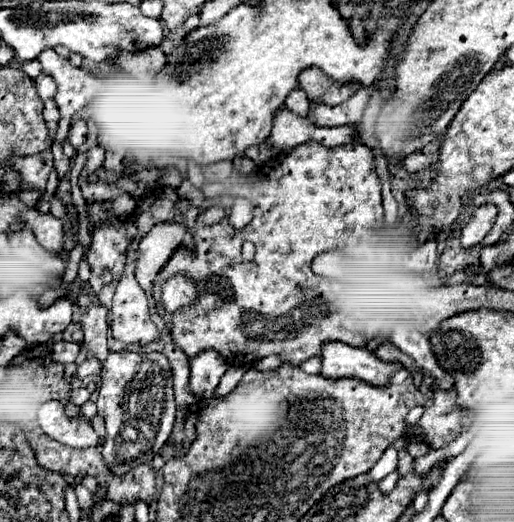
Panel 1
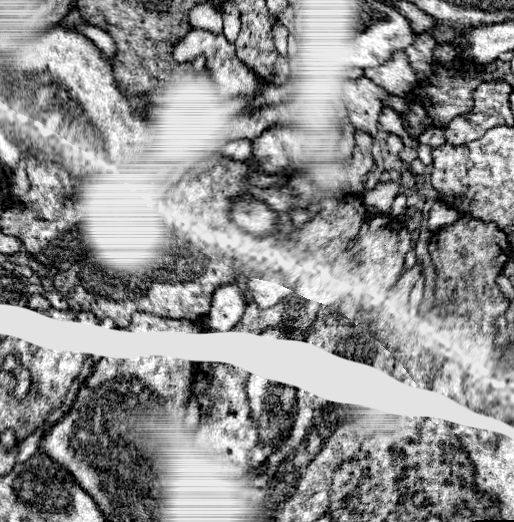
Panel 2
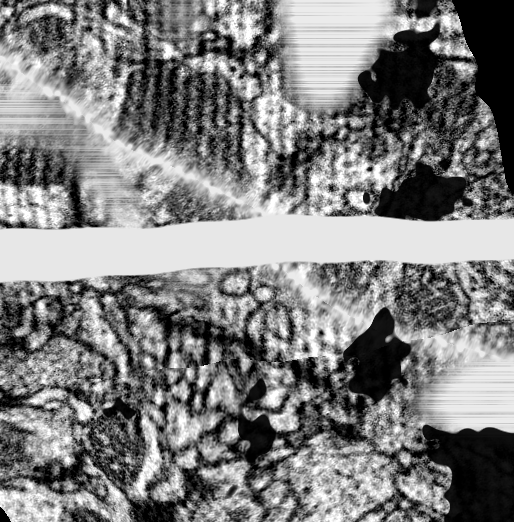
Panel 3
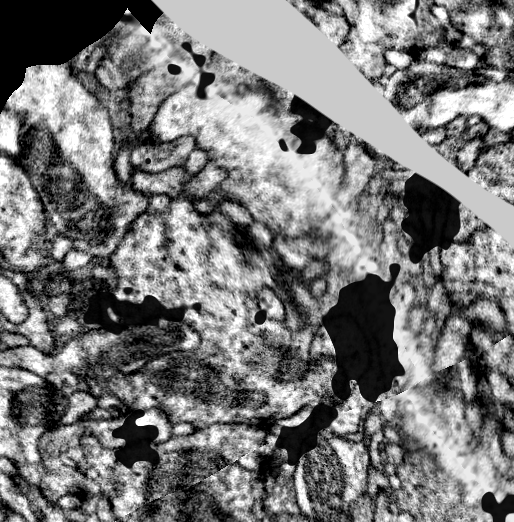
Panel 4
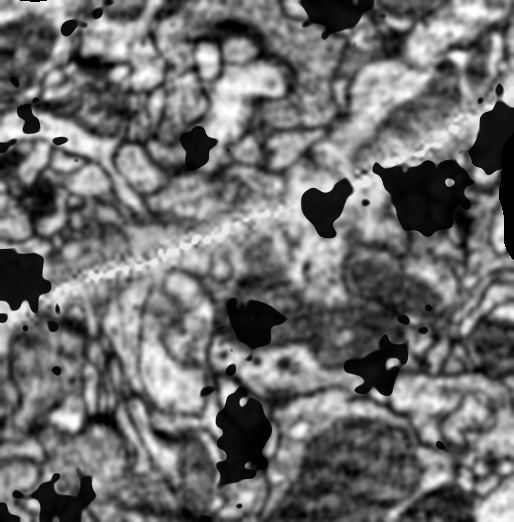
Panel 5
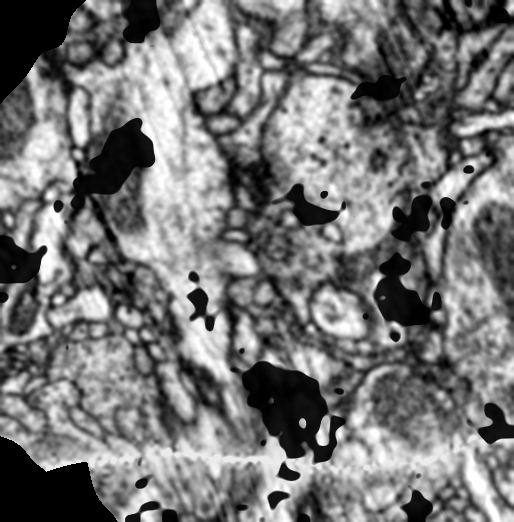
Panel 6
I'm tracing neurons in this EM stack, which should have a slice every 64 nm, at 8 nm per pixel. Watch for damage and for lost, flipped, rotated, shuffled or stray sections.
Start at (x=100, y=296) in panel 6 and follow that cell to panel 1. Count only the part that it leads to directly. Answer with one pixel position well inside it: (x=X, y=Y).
(x=76, y=88)

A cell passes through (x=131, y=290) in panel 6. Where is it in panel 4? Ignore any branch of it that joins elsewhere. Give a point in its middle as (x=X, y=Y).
(x=388, y=254)

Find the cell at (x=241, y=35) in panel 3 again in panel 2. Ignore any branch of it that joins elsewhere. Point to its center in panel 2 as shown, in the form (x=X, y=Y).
(x=56, y=360)

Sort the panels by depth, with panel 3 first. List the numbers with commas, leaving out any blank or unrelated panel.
3, 2, 5, 4, 1, 6

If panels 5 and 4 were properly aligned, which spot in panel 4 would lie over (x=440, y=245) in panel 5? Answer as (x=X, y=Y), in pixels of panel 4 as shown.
(x=78, y=312)

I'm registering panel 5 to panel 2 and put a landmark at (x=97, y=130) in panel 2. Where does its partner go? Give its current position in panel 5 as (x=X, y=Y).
(x=360, y=142)

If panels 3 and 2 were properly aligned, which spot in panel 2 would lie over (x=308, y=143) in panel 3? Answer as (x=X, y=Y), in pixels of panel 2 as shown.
(x=186, y=374)

